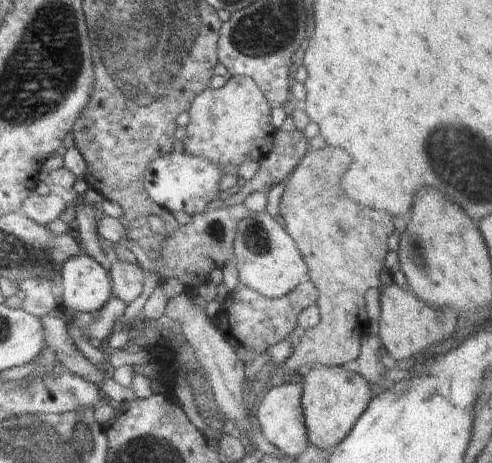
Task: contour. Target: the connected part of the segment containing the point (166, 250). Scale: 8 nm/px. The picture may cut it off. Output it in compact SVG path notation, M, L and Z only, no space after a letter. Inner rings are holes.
M222 206L222 208L207 209L205 212L192 215L192 220L188 224L179 226L172 236L167 238L163 250L154 259L150 259L144 250L130 238L125 238L123 242L136 257L136 263L144 271L155 273L160 282L165 282L169 278L177 278L184 283L186 290L194 291L204 285L210 273L234 262L233 241L238 224L247 217L255 215L245 206Z

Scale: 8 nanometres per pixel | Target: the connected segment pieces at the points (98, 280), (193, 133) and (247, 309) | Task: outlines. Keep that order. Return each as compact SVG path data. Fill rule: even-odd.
M86 253L66 260L61 269L62 313L95 313L100 311L112 295L109 272Z
M227 77L221 88L205 88L187 108L190 120L183 139L185 152L217 161L222 168L228 169L224 175L236 175L239 164L259 162L272 149L276 134L270 122L270 107L252 78Z
M312 282L296 286L289 294L270 299L258 294L245 285L238 284L229 292L222 303L216 322L228 345L236 352L240 361L245 364L251 362L257 355L262 354L266 347L280 343L291 337L299 330L297 317L304 308L312 306L318 298L318 290ZM294 330L294 332L292 332Z

